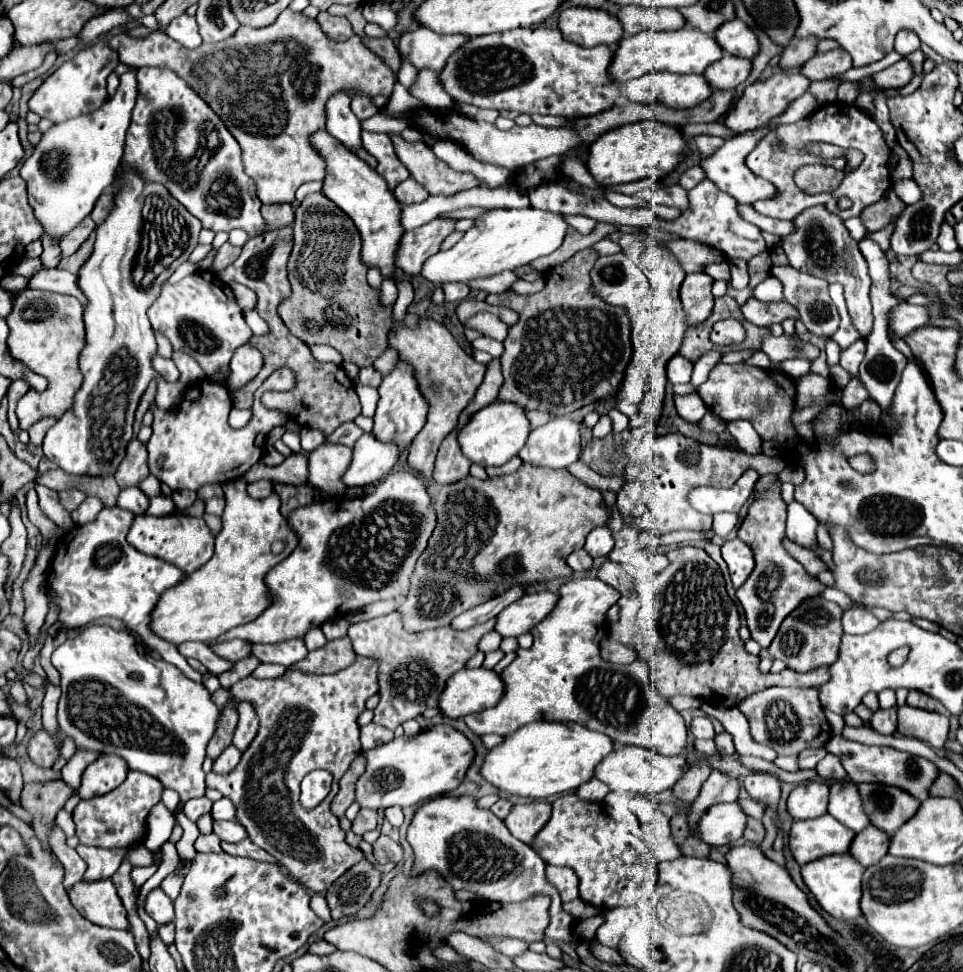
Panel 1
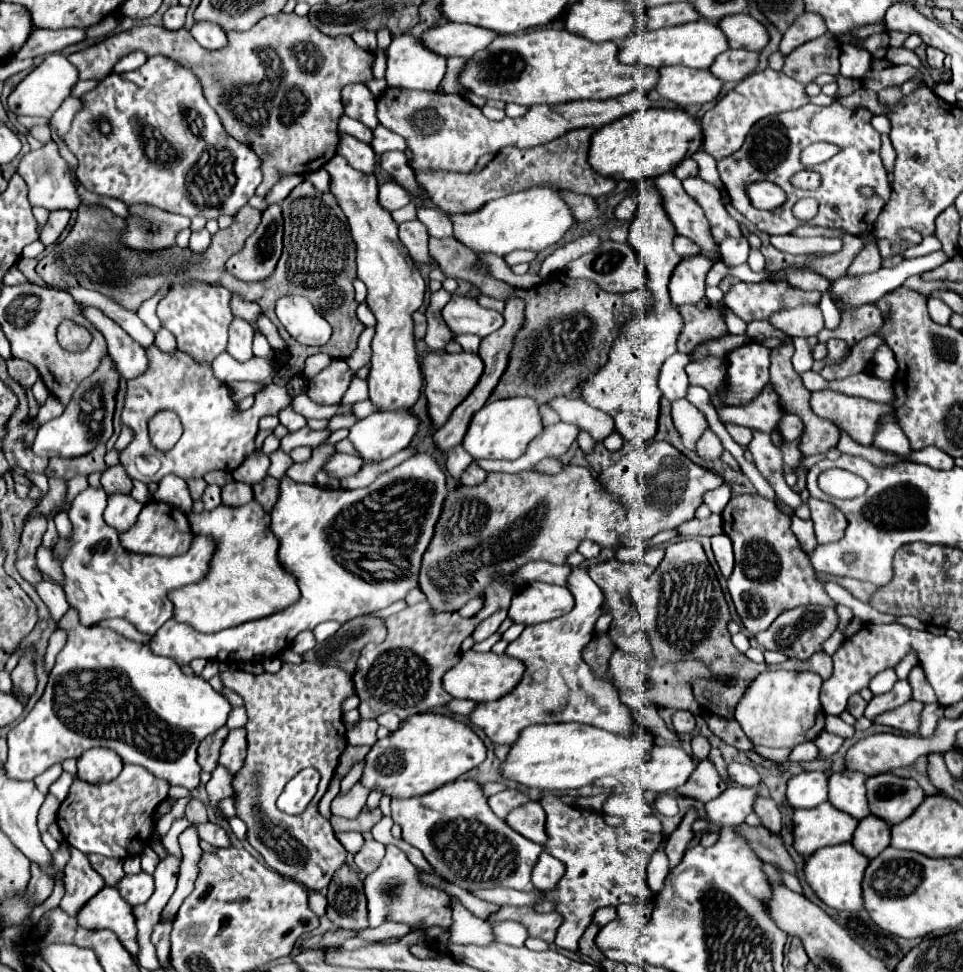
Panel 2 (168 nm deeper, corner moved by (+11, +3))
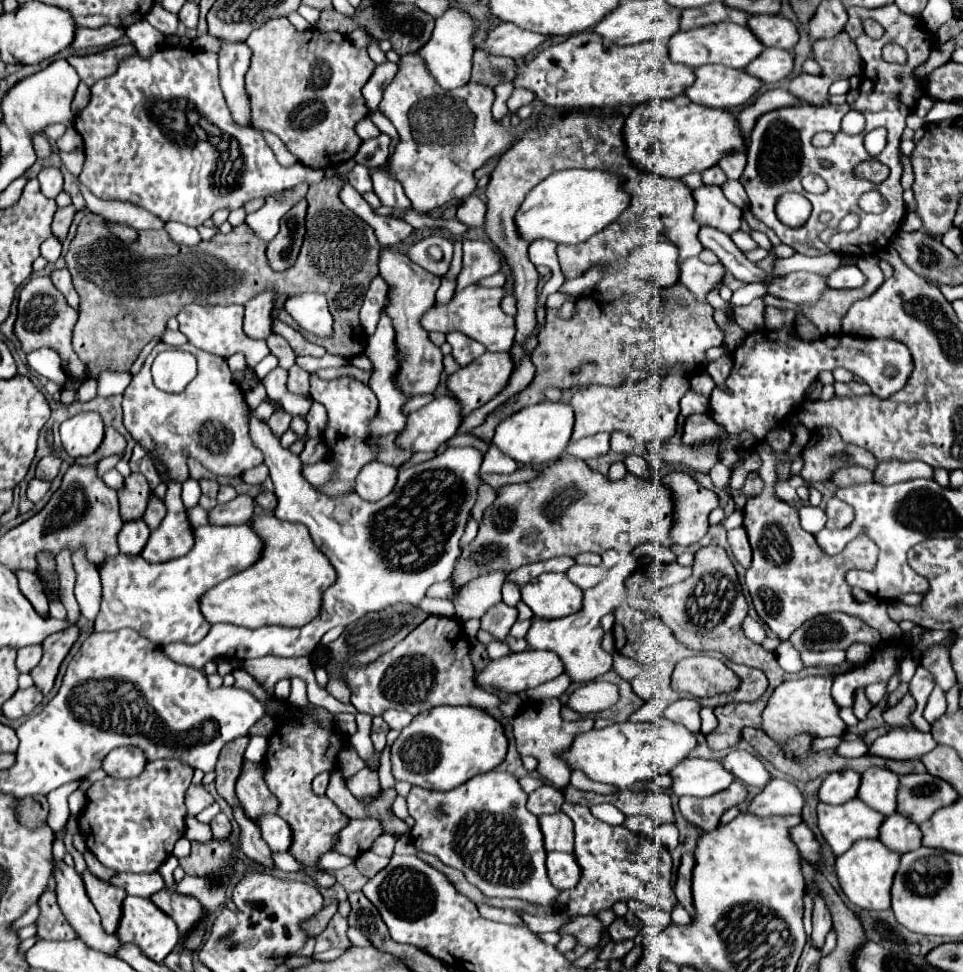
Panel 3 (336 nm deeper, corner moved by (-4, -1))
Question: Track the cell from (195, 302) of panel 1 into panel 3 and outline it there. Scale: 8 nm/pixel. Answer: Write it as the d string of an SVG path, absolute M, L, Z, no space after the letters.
M187 305L183 311L177 315L179 321L179 331L189 339L191 345L197 349L221 355L229 359L233 353L243 353L247 359L249 367L255 367L265 355L269 355L269 349L265 343L259 343L255 339L249 339L243 333L243 305Z

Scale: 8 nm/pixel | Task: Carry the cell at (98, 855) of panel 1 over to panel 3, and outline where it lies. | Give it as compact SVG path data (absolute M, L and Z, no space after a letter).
M83 871L83 881L91 903L95 905L97 913L101 915L101 925L107 933L115 933L119 917L121 917L121 903L125 899L125 891L121 887L111 887L109 881L97 879L91 871Z

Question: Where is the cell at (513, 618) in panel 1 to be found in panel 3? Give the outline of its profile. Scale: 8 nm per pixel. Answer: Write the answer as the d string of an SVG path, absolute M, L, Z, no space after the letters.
M543 573L521 589L523 601L539 619L561 619L583 605L583 591L563 573Z

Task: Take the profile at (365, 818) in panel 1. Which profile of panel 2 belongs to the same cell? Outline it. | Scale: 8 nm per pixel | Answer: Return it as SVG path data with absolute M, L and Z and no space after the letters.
M358 781L348 793L338 793L338 797L332 801L332 813L338 817L346 817L346 819L358 817L358 813L366 805L368 793L370 791L364 789L364 785Z

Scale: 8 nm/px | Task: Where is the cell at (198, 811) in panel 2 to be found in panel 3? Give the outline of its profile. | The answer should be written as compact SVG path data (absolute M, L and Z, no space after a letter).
M191 785L191 787L187 789L187 799L185 799L185 803L187 803L187 817L193 817L193 815L201 813L205 807L213 805L215 799L213 799L211 793L207 793L203 787Z

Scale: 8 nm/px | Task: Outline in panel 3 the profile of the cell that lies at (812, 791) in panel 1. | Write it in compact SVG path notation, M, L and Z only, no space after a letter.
M843 771L843 773L829 773L821 787L819 787L819 801L827 805L839 805L857 795L861 777L855 771Z

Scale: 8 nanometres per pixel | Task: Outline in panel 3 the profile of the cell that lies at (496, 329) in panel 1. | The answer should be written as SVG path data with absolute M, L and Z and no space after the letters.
M469 285L461 293L455 293L449 305L431 307L423 315L421 323L427 331L449 333L449 331L457 329L457 331L469 335L471 339L483 343L487 347L487 351L509 351L509 347L513 345L513 337L515 337L515 319L501 311L501 307L499 307L501 297L503 297L503 289L487 289L487 287Z

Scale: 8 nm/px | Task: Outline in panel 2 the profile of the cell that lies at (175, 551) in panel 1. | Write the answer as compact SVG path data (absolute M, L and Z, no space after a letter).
M150 501L142 507L138 521L120 535L120 543L130 553L144 553L144 555L182 555L192 541L192 529L188 529L186 513L178 511L176 507L160 501Z

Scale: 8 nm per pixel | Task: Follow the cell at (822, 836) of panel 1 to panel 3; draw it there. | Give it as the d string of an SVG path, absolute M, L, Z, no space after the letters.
M859 799L843 805L817 805L817 827L835 857L843 855L859 839L875 839L883 819Z

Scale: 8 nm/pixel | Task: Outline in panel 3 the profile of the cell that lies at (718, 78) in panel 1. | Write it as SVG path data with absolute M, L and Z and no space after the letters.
M765 49L759 59L753 59L745 67L747 75L755 75L757 79L763 79L763 83L777 83L783 77L791 73L793 67L793 53L783 49Z

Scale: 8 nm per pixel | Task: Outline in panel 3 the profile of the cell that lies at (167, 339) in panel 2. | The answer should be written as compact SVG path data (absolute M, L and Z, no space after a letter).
M165 331L163 333L163 343L171 345L171 347L181 347L183 343L187 343L187 337L181 331Z

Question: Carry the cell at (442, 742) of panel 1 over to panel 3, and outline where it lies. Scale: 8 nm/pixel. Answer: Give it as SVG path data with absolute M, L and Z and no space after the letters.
M435 707L417 715L399 735L391 747L391 767L395 781L407 781L413 787L423 787L431 791L449 791L469 781L475 775L487 773L503 763L507 755L507 737L503 727L485 711L475 707Z

